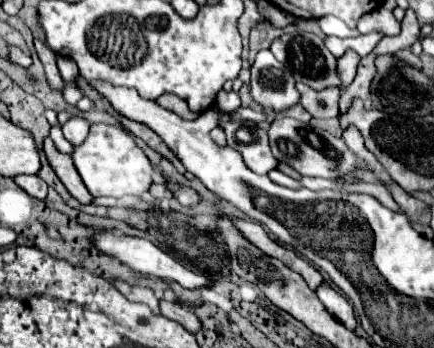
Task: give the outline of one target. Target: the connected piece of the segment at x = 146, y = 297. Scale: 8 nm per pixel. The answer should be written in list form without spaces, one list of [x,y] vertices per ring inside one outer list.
[[[119,279],[111,281],[111,285],[113,285],[117,291],[121,291],[129,301],[147,303],[147,305],[151,305],[151,309],[155,309],[155,313],[159,313],[159,299],[155,297],[153,289],[149,289],[149,287],[145,287],[145,285],[129,285],[129,283],[119,281]]]

